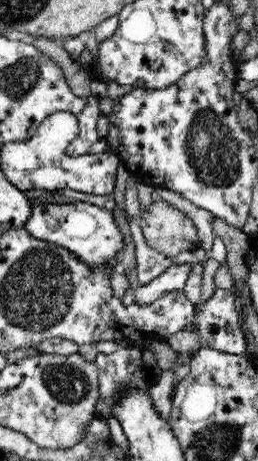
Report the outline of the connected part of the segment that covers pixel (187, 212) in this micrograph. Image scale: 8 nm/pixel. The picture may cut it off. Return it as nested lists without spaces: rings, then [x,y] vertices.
[[[155,187],[154,196],[156,196],[156,194],[167,203],[173,205],[177,210],[180,210],[187,219],[192,220],[195,223],[199,246],[209,252],[213,245],[214,216],[209,211],[199,208],[172,189]]]

